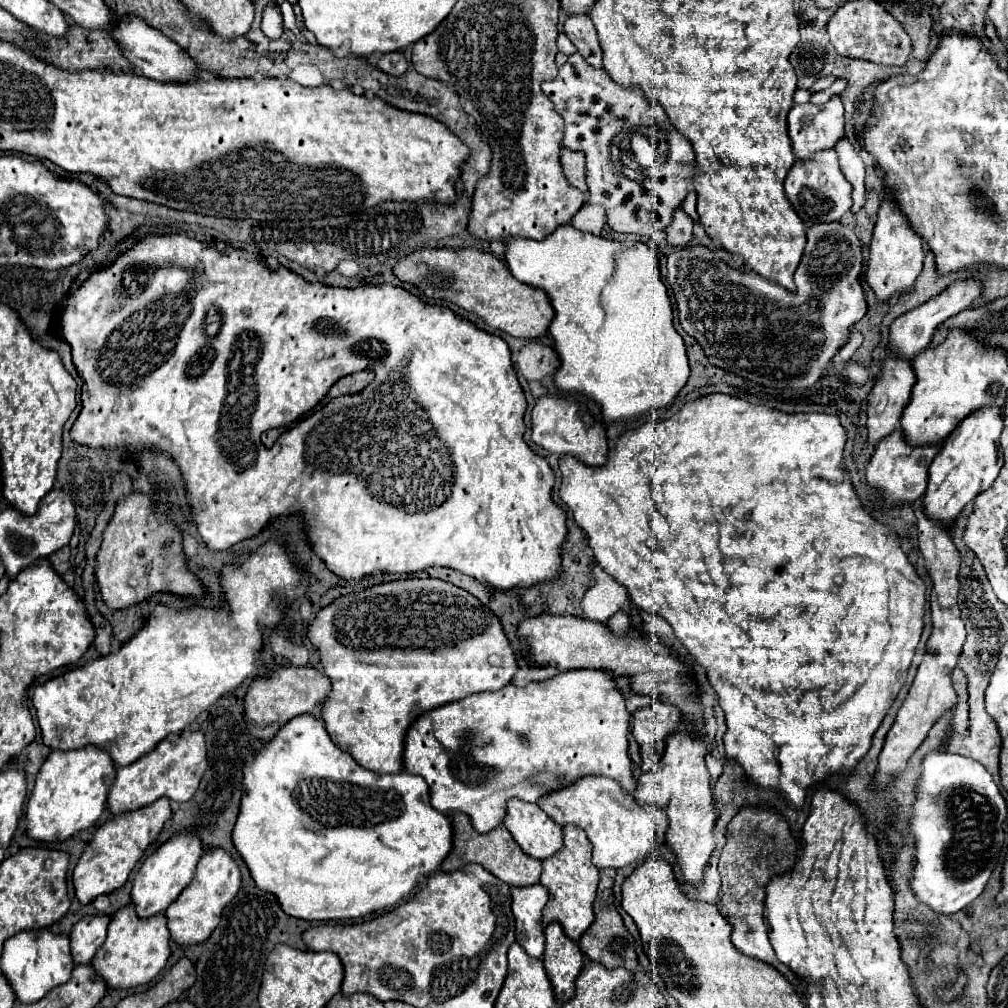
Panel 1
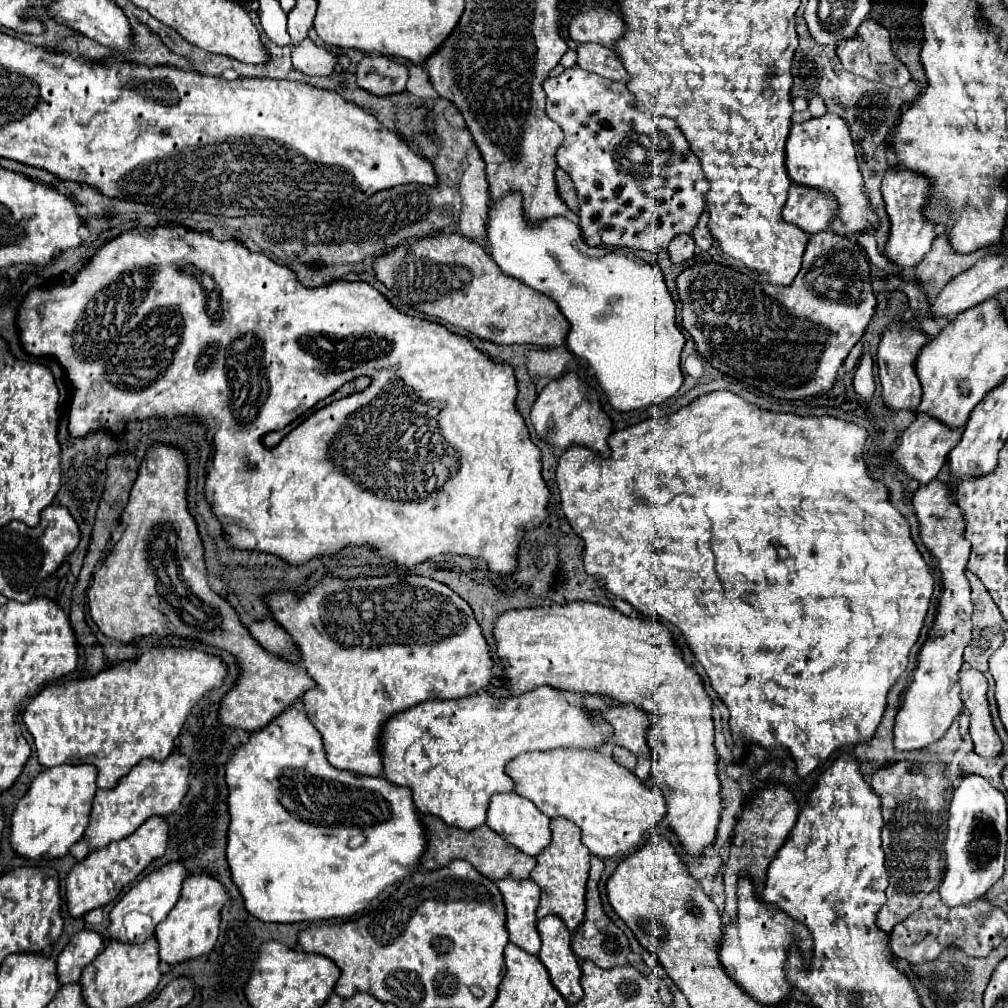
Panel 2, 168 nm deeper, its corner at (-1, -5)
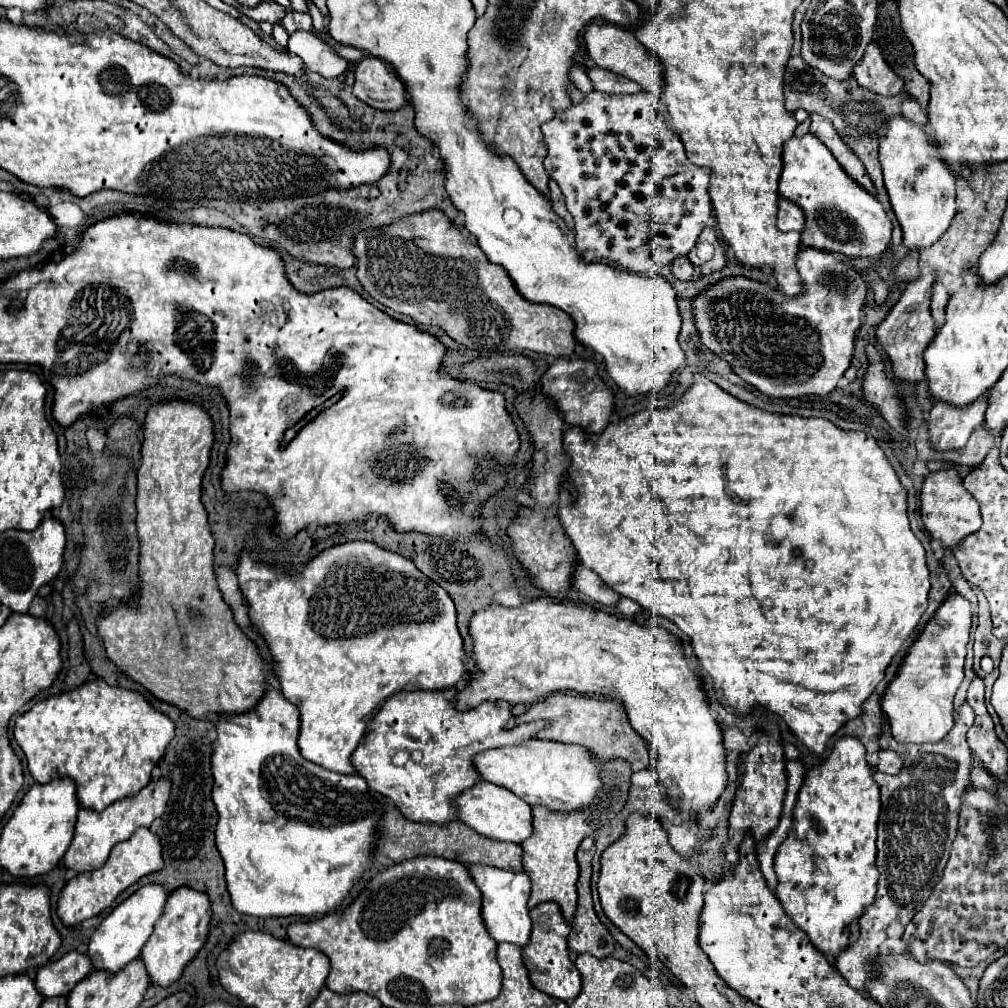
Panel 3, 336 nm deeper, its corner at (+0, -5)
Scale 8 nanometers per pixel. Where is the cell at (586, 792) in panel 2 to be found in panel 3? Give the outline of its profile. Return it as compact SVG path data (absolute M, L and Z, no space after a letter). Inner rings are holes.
M530 740L518 746L502 746L482 754L476 754L474 768L482 780L504 786L514 792L518 798L530 806L546 806L558 812L580 810L592 806L596 794L600 792L600 770L596 756L582 746L548 742L548 740Z

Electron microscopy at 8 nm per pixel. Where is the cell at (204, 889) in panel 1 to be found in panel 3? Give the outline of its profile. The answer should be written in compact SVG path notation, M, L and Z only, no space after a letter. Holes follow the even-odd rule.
M184 886L184 888L174 890L168 896L166 906L162 910L162 918L154 924L154 932L148 938L148 942L140 954L152 984L166 988L182 976L184 966L196 956L196 952L206 942L208 926L210 926L210 912L208 910L210 910L208 896L204 892L194 890L194 888Z

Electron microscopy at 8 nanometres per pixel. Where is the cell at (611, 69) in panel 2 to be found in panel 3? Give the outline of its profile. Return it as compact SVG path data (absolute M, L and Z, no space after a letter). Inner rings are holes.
M590 68L588 76L594 84L594 90L606 92L606 94L636 94L642 90L642 86L638 86L636 82L632 82L624 76L612 74L604 68Z

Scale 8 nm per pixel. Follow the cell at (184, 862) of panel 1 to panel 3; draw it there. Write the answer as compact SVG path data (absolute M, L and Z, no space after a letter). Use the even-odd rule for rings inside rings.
M158 884L142 886L136 894L132 894L128 900L124 900L120 906L116 906L102 924L94 930L90 944L88 944L88 958L92 962L94 970L106 970L106 972L120 972L128 962L138 958L142 946L152 934L154 922L162 916L164 902L168 898L168 892Z

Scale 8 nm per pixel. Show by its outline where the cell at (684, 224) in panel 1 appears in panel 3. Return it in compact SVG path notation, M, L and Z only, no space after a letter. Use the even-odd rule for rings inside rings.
M680 256L672 262L672 274L678 278L678 280L692 280L692 274L694 274L694 268L690 264L690 260L686 256Z

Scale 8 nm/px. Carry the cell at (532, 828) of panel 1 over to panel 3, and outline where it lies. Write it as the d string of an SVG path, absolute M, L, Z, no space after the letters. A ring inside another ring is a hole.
M480 780L478 786L464 790L458 798L454 798L454 804L458 806L458 820L486 838L520 844L532 834L532 808L502 786Z

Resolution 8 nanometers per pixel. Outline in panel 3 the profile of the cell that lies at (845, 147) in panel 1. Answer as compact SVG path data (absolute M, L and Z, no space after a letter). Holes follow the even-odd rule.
M936 280L936 284L934 284L934 296L932 296L932 316L936 320L936 326L942 326L944 318L946 318L946 312L944 312L946 302L948 302L948 292L942 286L942 282Z

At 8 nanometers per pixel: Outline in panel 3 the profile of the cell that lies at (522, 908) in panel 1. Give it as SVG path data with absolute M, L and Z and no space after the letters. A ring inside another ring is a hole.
M470 864L468 874L474 878L482 894L482 920L486 922L488 934L496 942L510 942L516 946L528 944L530 938L530 914L528 914L528 896L530 896L530 878L524 872L508 872L502 868L490 868L482 864Z

